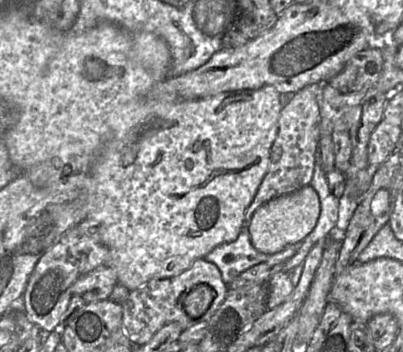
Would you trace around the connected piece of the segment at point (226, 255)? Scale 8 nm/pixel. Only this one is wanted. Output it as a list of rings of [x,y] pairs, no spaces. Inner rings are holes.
[[[249,222],[243,223],[241,231],[234,241],[216,246],[204,257],[205,260],[218,267],[226,284],[231,283],[243,271],[259,263],[284,263],[296,253],[301,245],[301,242],[298,242],[274,254],[259,252],[251,243]]]

